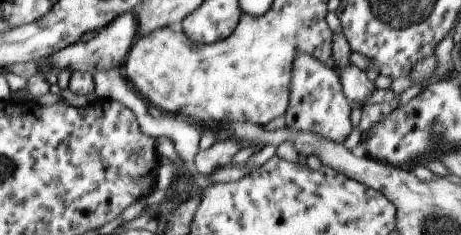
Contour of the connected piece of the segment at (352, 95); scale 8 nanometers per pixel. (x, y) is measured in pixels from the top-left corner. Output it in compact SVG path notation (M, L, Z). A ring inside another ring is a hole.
M357 60L347 68L337 71L337 74L347 100L355 100L365 106L370 96L377 90L374 82L367 78L365 67Z

